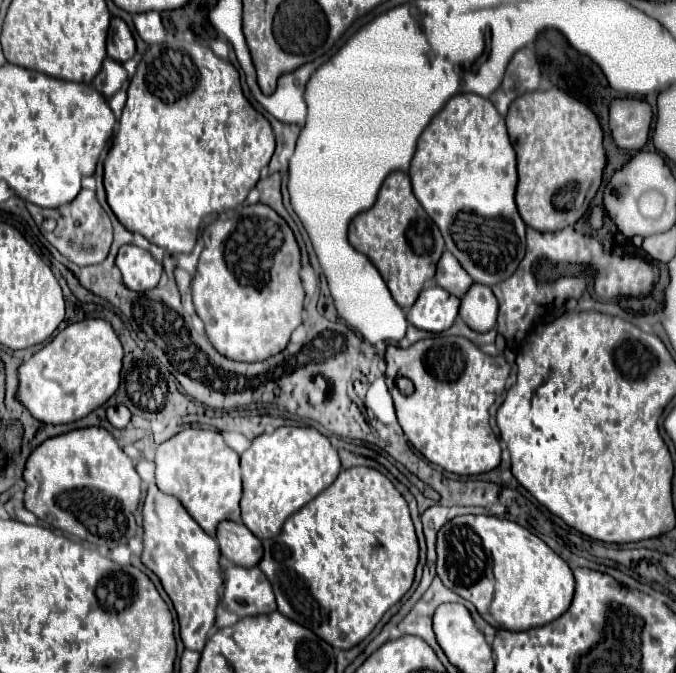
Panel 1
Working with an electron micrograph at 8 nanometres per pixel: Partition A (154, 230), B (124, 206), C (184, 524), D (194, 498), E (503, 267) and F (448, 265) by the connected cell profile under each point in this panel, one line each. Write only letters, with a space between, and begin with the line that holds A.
A B
C
D
E
F

